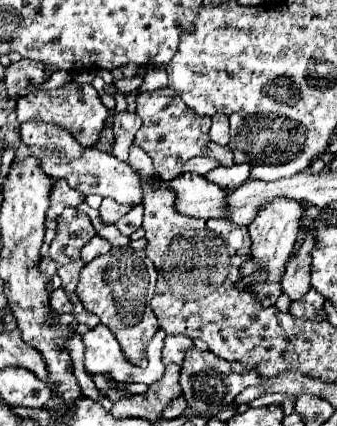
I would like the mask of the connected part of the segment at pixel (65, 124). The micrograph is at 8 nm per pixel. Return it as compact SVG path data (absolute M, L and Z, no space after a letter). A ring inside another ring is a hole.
M75 81L65 83L63 87L53 91L45 91L45 89L31 91L29 95L17 101L19 123L25 123L29 119L41 119L41 121L53 123L57 127L67 129L83 147L91 147L97 141L99 129L104 127L107 113L108 110L103 105L99 93L93 89L93 85L79 85Z

